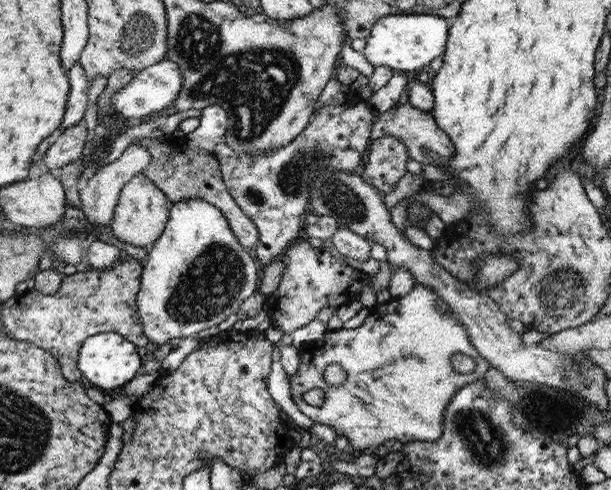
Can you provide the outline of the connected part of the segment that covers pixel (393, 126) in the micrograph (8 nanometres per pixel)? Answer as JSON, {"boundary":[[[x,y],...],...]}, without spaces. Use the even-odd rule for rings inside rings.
{"boundary":[[[409,102],[386,112],[375,111],[371,138],[379,139],[387,136],[399,138],[400,142],[406,146],[411,159],[421,164],[432,164],[443,168],[454,155],[450,137],[437,125],[433,115],[426,110],[412,106]]]}

